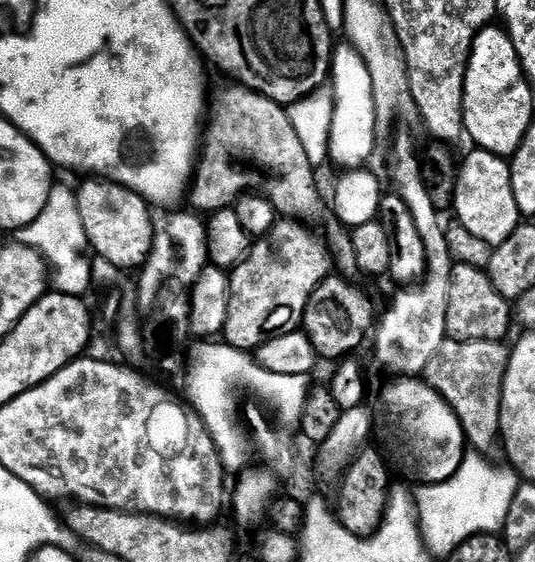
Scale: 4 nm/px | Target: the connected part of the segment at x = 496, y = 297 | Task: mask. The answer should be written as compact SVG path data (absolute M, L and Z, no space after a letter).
M458 262L453 267L448 334L458 340L503 341L509 336L515 313L512 302L496 289L490 274L480 266Z

